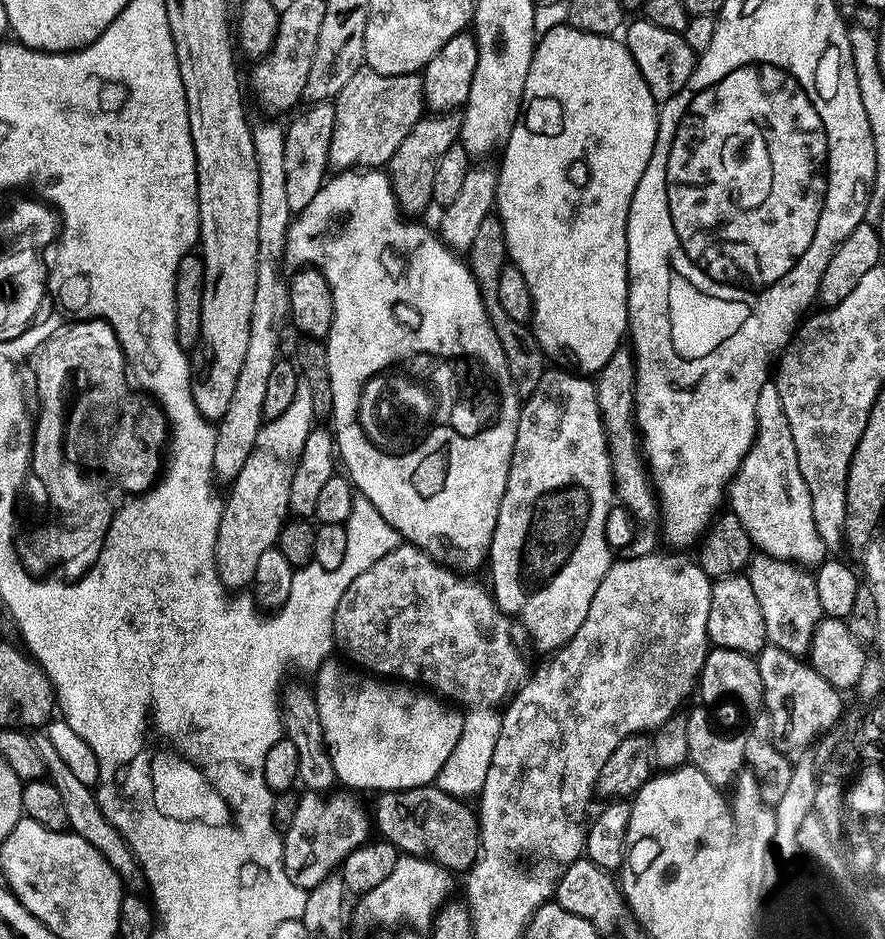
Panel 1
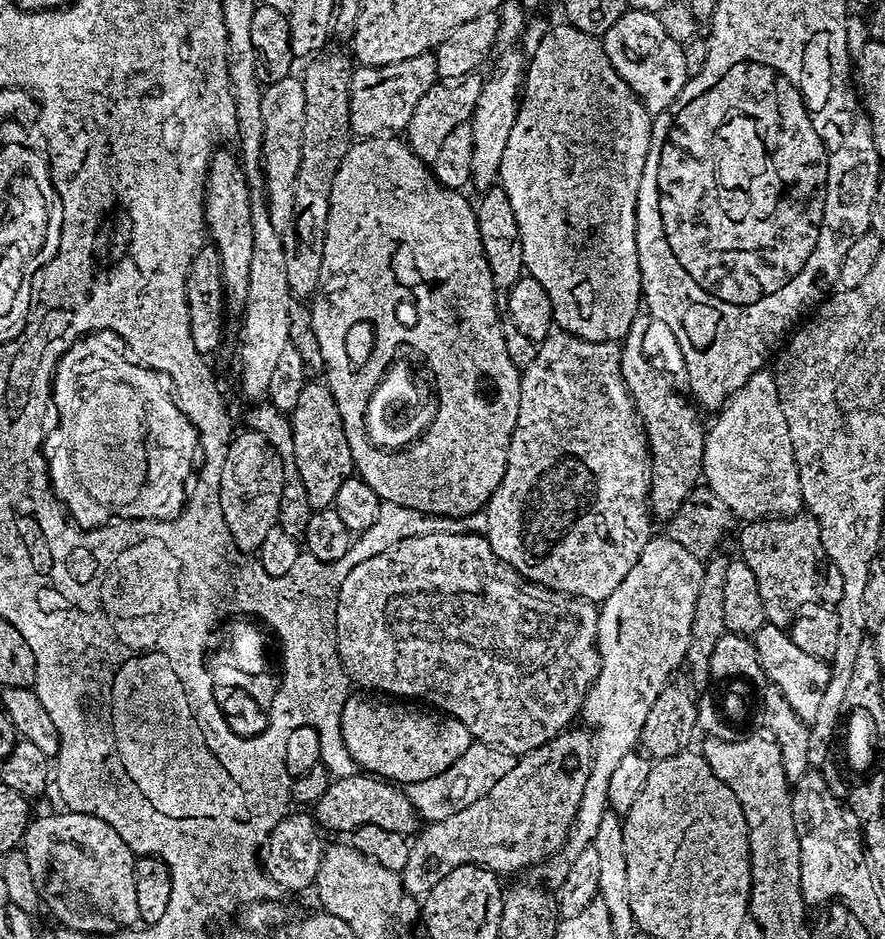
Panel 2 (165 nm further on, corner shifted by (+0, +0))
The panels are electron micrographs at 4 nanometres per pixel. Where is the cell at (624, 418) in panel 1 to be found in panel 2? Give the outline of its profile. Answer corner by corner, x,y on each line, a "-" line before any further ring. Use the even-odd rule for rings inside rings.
638,314
624,335
620,349
620,369
626,390
644,425
644,439
651,458
648,507
657,521
666,522
678,514
682,502
701,483
704,474
704,437
706,424
700,421
701,409
691,399
683,400
672,384
648,361
644,339
648,336
647,315

